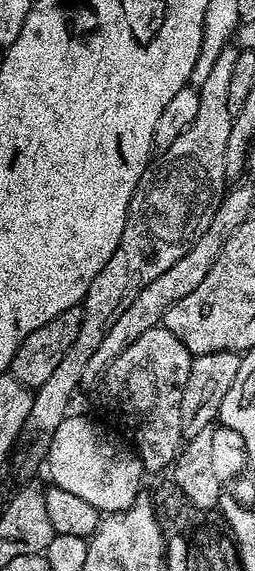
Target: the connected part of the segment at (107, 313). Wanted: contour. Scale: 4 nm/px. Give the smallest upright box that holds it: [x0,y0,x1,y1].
[18,44,239,479]

